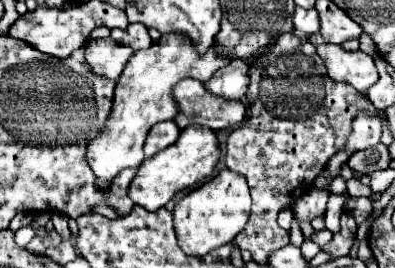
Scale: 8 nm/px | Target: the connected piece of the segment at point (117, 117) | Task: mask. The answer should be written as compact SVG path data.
M162 35L158 43L162 45L152 45L146 51L136 51L130 57L114 89L112 113L98 137L88 143L88 165L92 167L96 183L102 189L106 189L122 169L138 167L144 161L142 147L152 125L160 123L162 119L176 119L178 103L172 95L174 85L186 77L208 81L216 69L224 67L232 59L228 55L218 55L214 45L210 47L210 51L206 51L206 55L198 55L198 51L194 51L194 47L190 47L190 43L182 39L182 35Z

